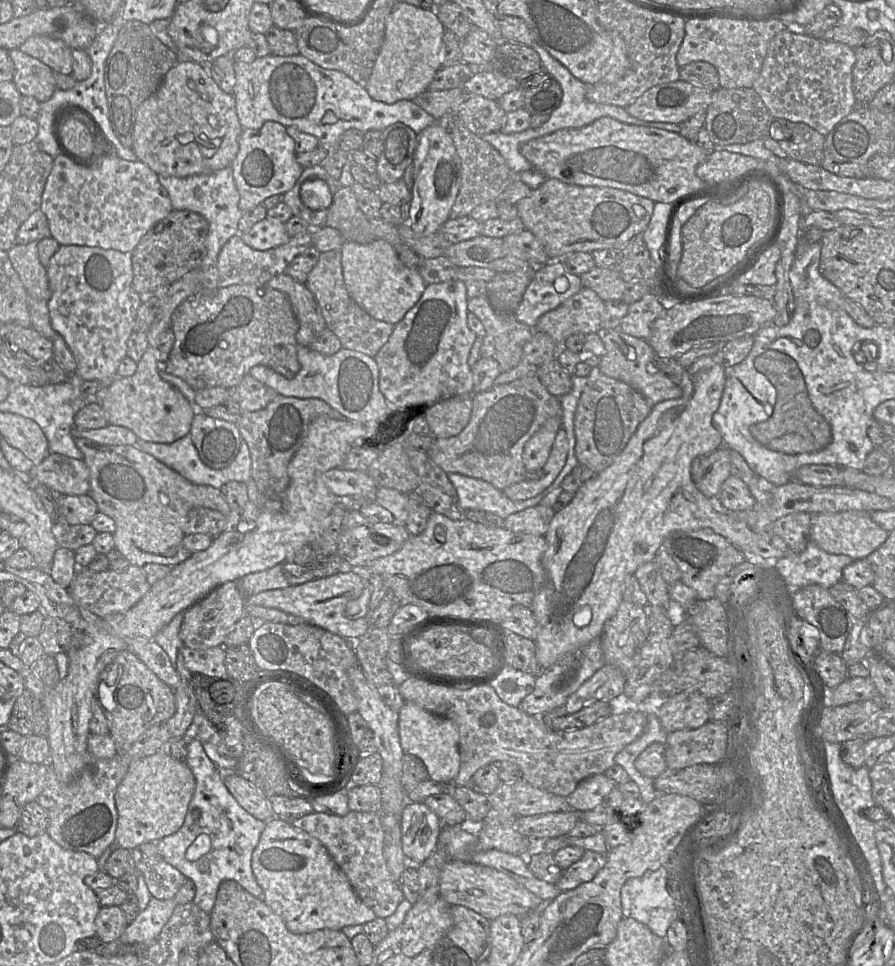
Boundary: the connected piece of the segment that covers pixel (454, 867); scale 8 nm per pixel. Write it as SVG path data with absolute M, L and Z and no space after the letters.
M448 861L439 876L439 896L450 906L464 906L489 921L505 914L523 917L540 910L543 901L510 876L494 868L467 861Z

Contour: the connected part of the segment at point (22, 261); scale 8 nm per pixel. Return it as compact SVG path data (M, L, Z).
M38 241L14 245L8 250L13 268L29 296L48 301L51 295L47 269L38 256Z

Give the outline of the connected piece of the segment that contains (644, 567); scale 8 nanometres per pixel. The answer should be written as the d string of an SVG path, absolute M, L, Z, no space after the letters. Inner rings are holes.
M655 561L647 562L638 567L634 573L648 604L667 608L670 601L668 585L663 580Z

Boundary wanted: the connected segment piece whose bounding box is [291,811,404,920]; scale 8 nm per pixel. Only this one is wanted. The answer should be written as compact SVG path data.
M349 811L344 816L312 812L291 823L318 839L335 863L347 876L353 890L378 918L386 919L404 899L400 884L396 883L384 857L384 830L379 812Z

